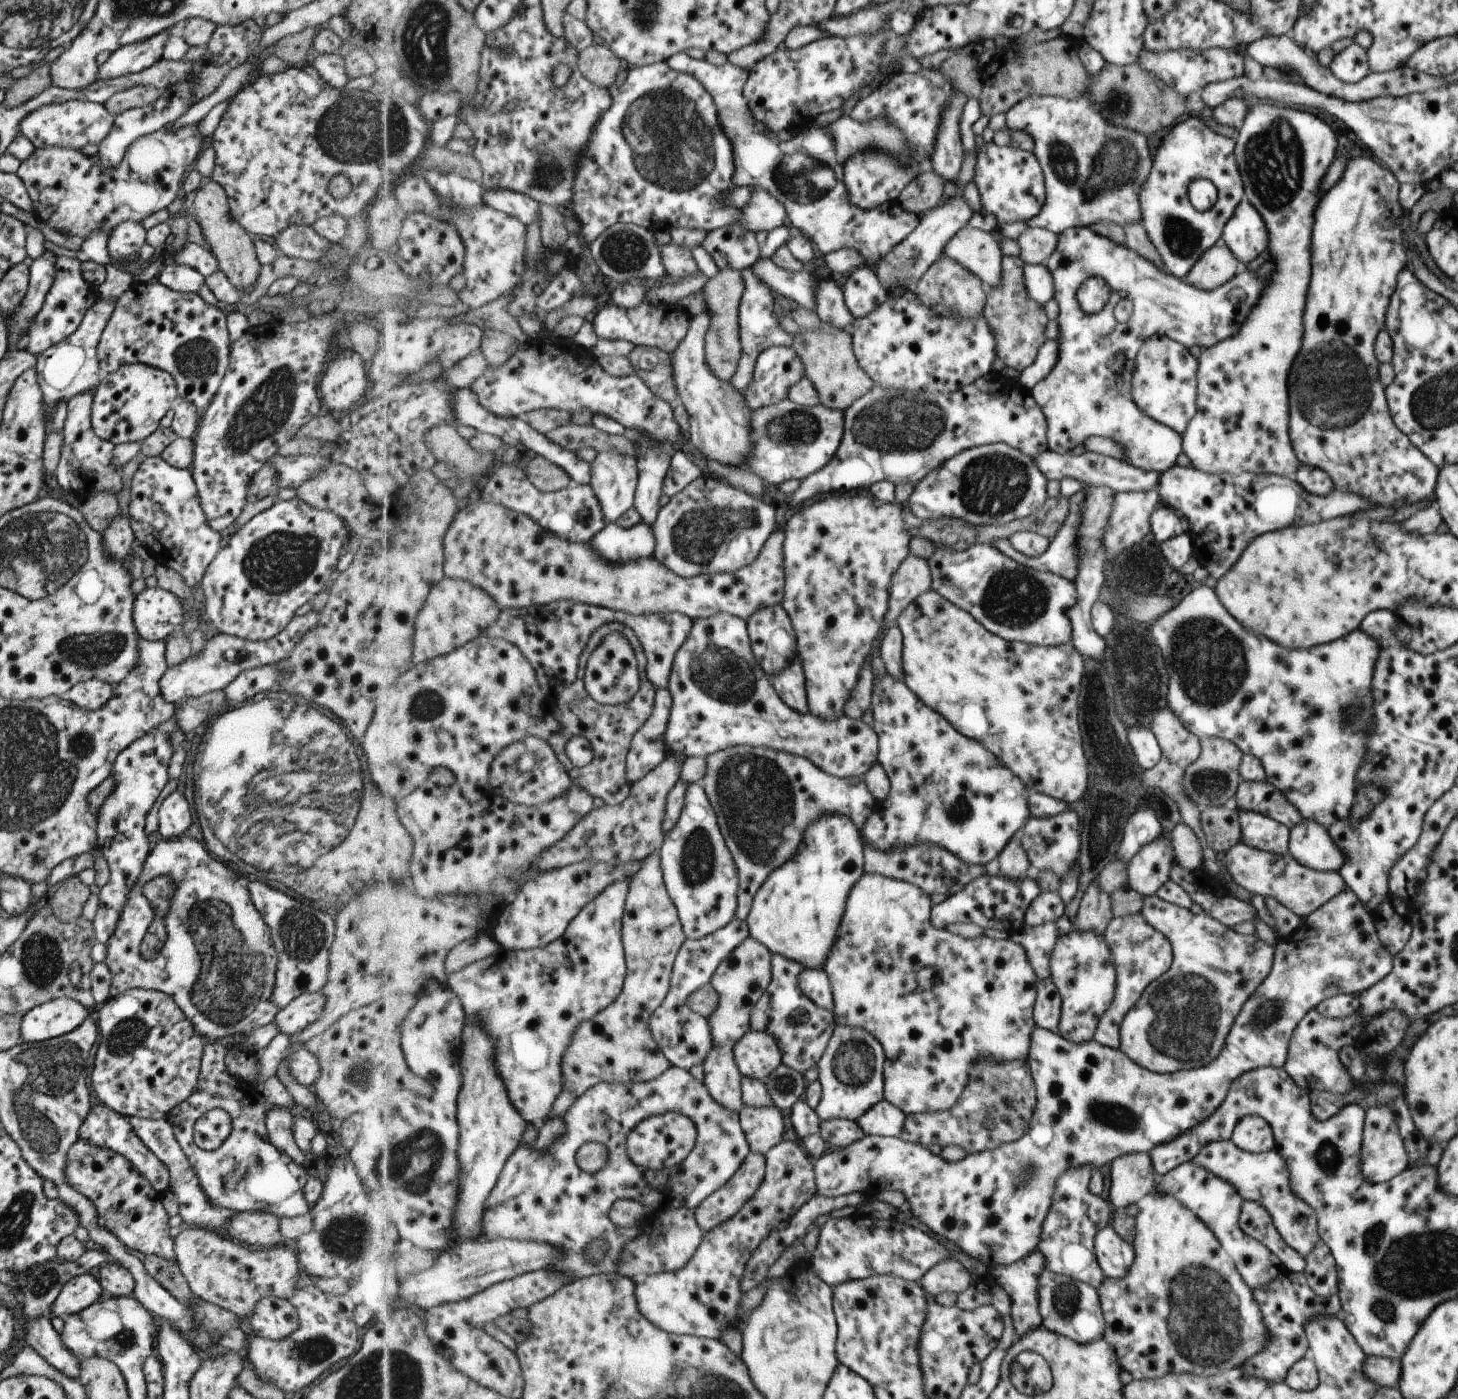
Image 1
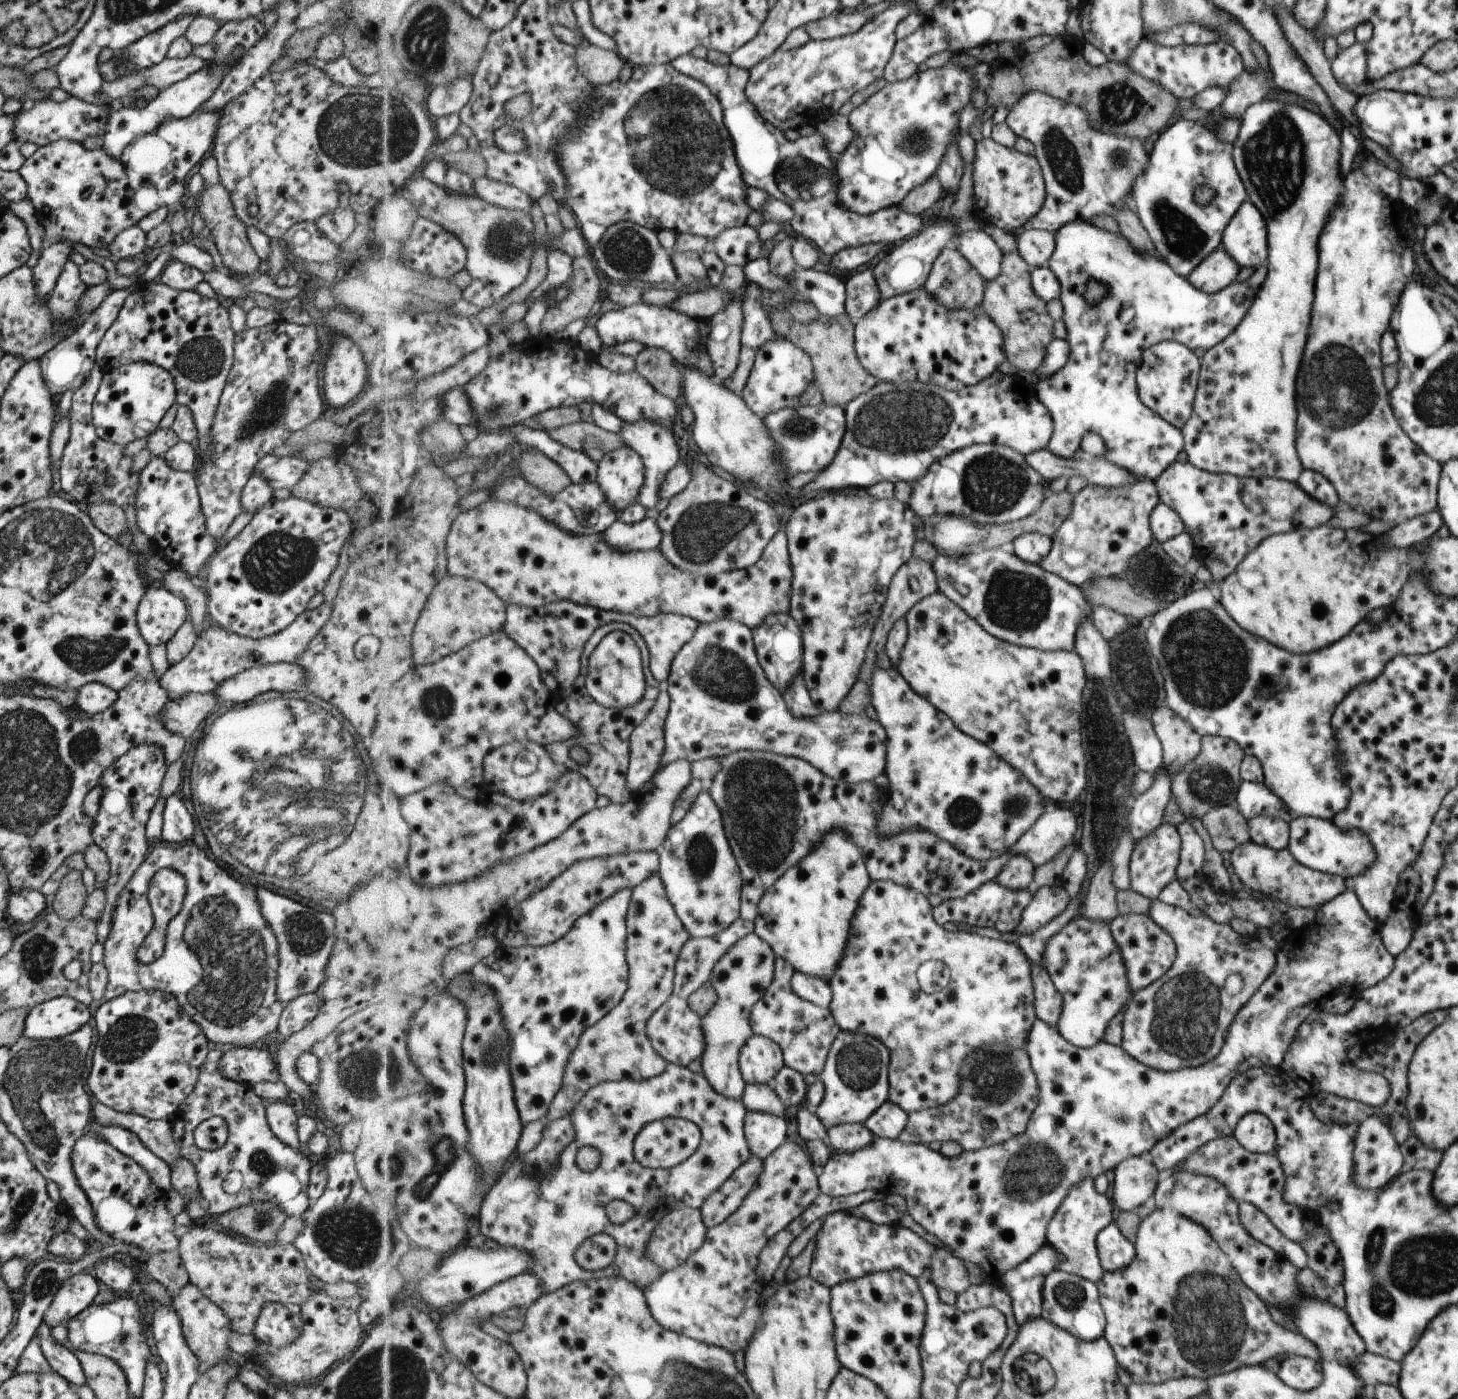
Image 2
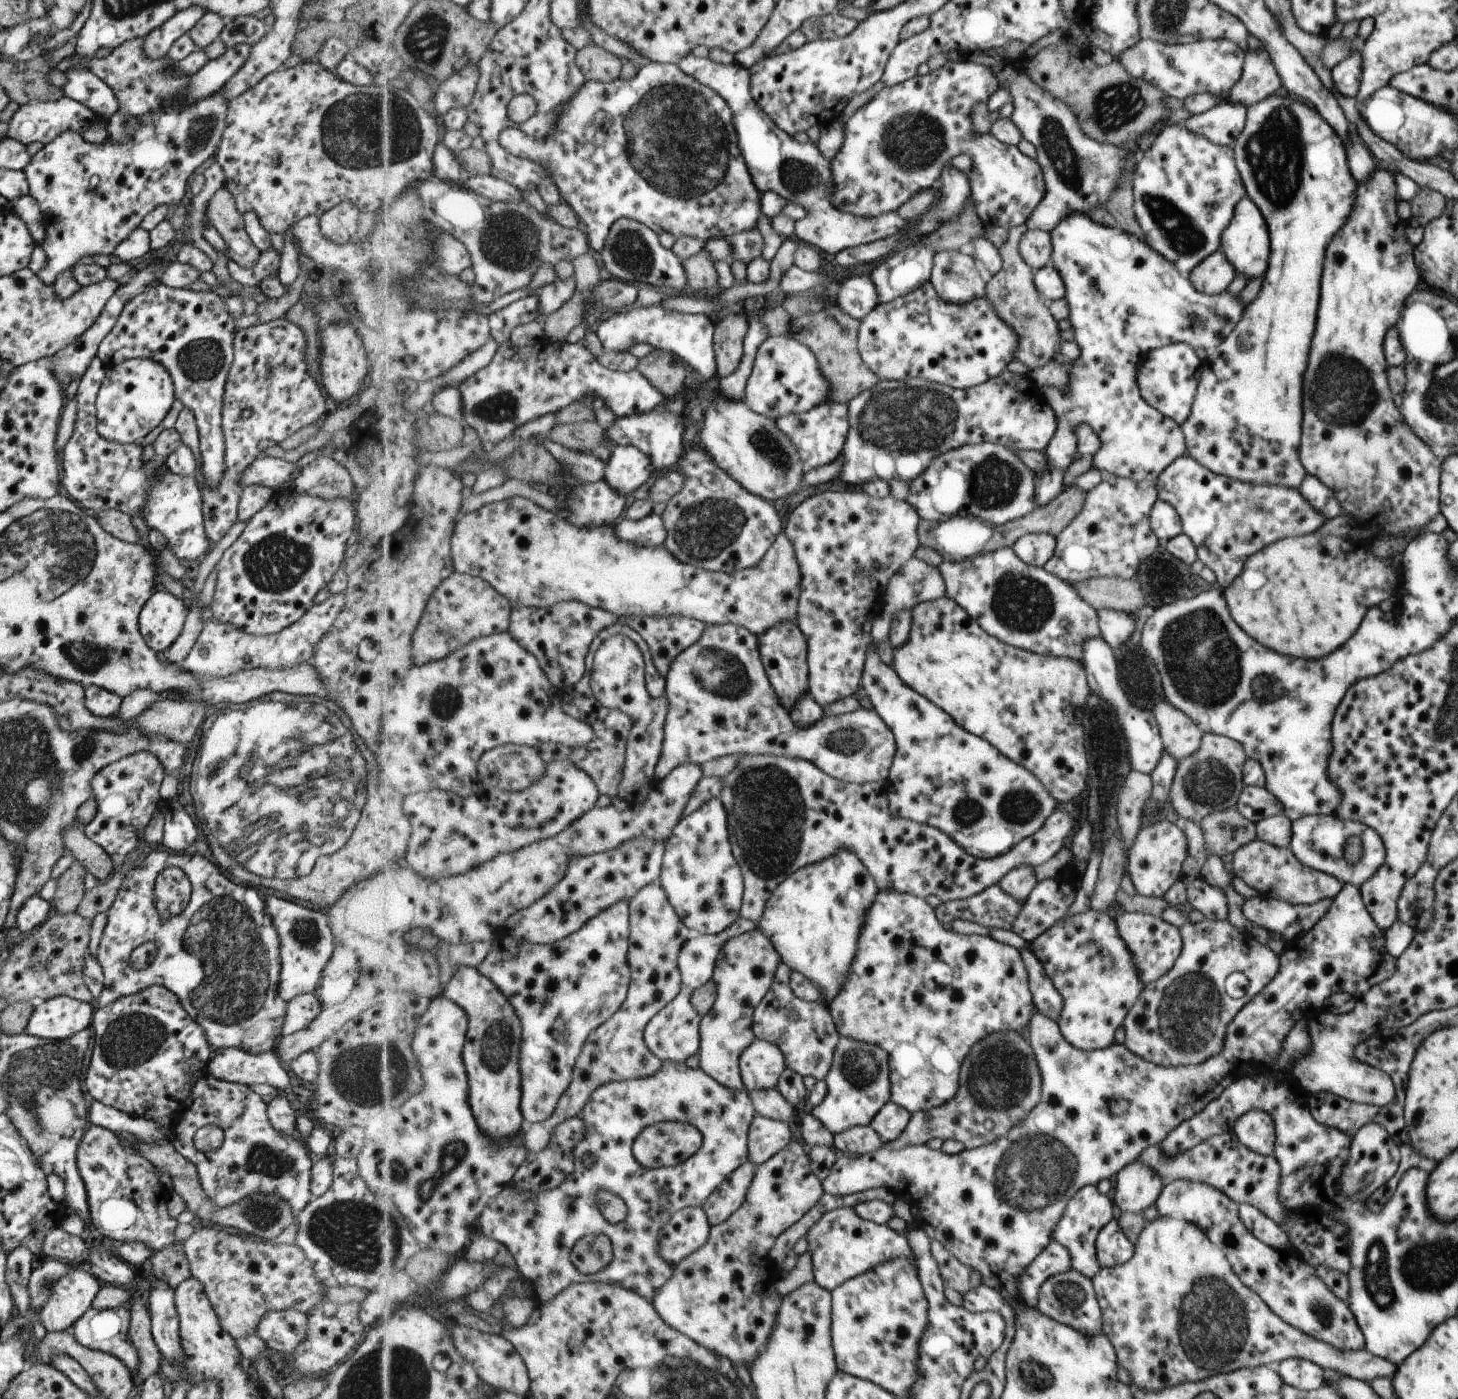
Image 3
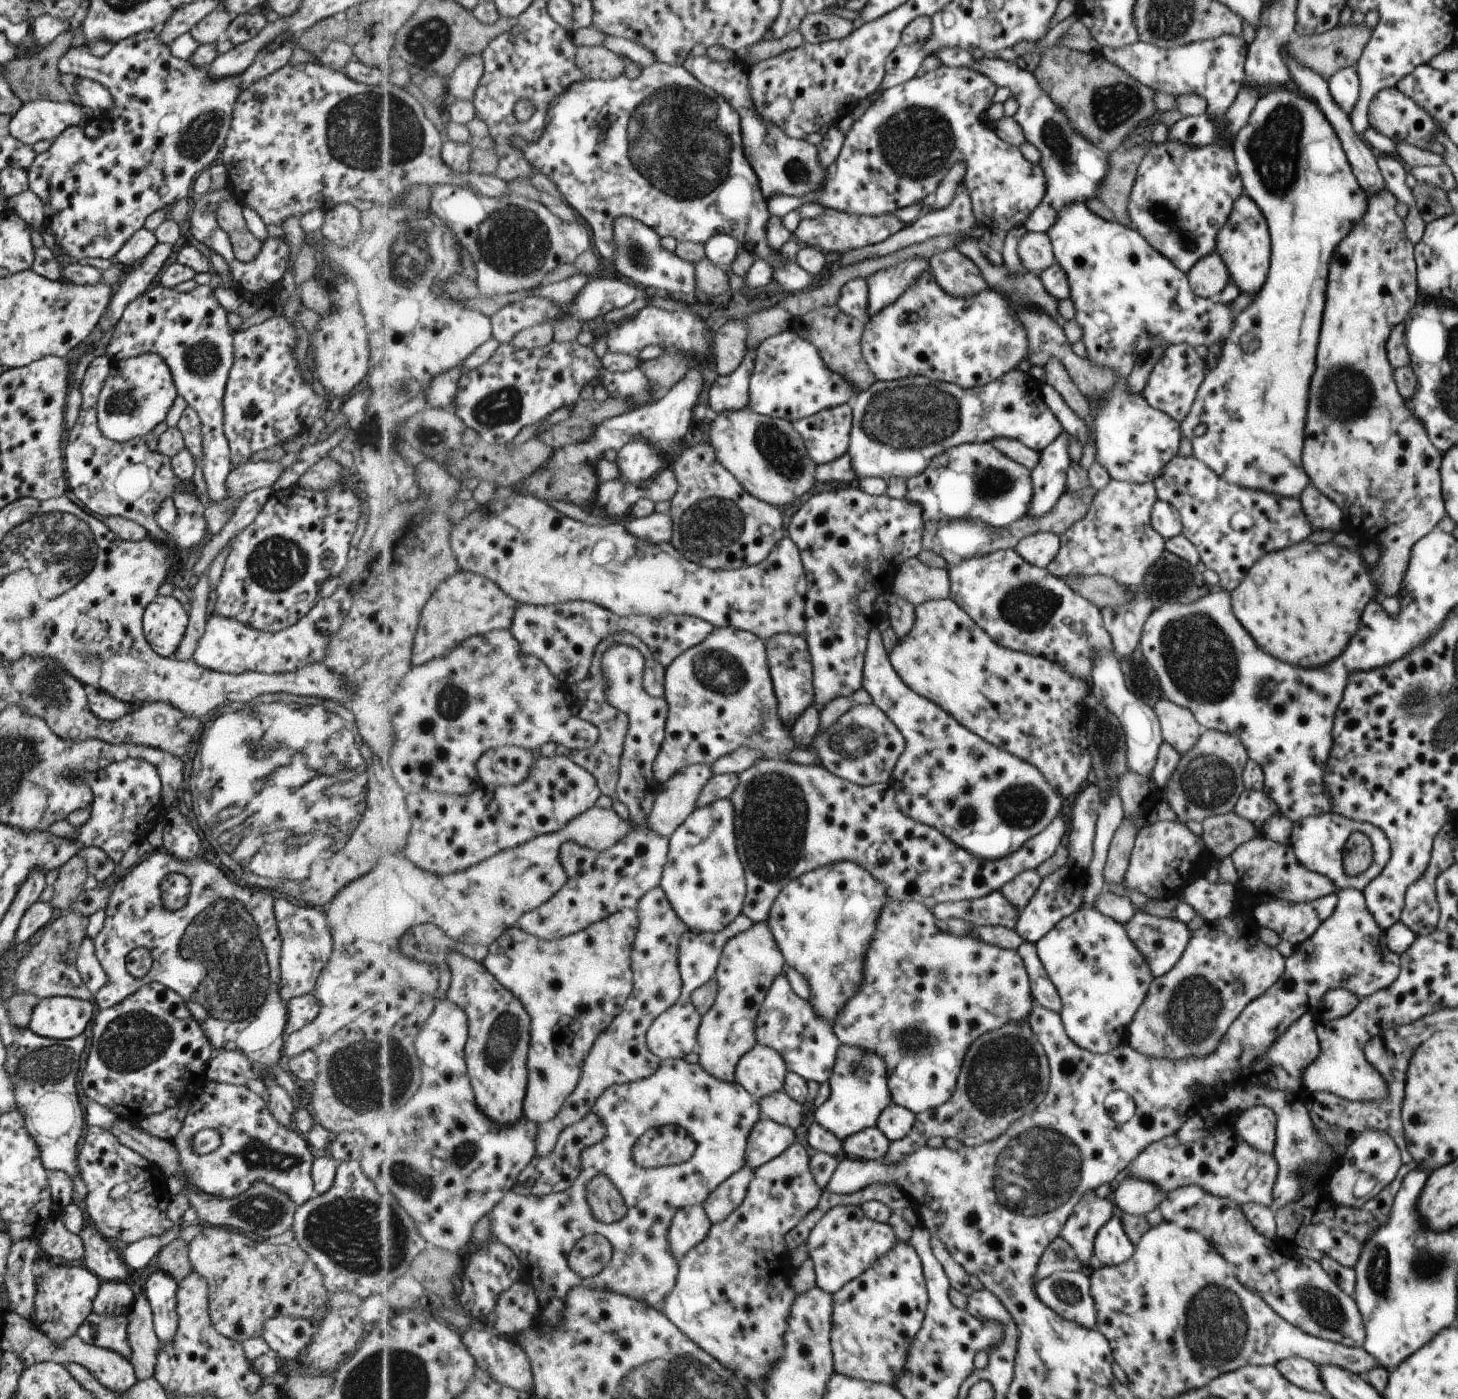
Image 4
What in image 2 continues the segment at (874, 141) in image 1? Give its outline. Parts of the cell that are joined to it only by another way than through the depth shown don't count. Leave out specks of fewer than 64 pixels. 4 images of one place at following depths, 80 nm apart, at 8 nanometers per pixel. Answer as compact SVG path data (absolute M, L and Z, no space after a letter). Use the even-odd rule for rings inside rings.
M838 113L828 121L821 121L817 126L817 132L824 136L830 155L835 161L856 138L856 131L852 129L848 116Z

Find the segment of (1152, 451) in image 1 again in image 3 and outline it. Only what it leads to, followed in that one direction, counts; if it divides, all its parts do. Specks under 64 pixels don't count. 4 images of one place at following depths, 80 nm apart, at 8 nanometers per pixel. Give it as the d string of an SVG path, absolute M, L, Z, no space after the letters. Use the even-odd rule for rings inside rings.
M1069 213L1067 217L1063 217L1059 224L1055 228L1051 229L1052 243L1052 261L1055 270L1060 274L1062 278L1065 294L1063 298L1068 304L1068 320L1073 328L1073 341L1079 347L1080 356L1069 364L1069 385L1068 390L1063 393L1060 390L1054 389L1053 387L1043 387L1045 395L1045 403L1047 403L1057 416L1057 430L1051 440L1048 442L1045 451L1047 458L1047 466L1044 473L1036 473L1036 503L1037 507L1044 507L1051 502L1063 489L1063 472L1065 472L1067 466L1072 463L1073 453L1076 452L1076 435L1073 432L1073 428L1081 422L1085 422L1087 426L1097 435L1100 442L1100 447L1097 450L1095 457L1095 464L1099 469L1103 469L1105 475L1111 475L1114 477L1125 477L1134 481L1151 481L1160 476L1161 472L1171 465L1177 457L1180 457L1183 452L1187 449L1187 445L1184 442L1184 433L1180 429L1180 425L1173 422L1170 418L1162 415L1157 409L1151 408L1141 398L1137 383L1136 383L1136 372L1140 365L1140 361L1144 358L1145 354L1150 350L1171 344L1171 343L1187 343L1191 348L1203 348L1206 352L1210 352L1216 348L1220 342L1228 336L1229 333L1235 328L1237 321L1240 320L1240 314L1244 312L1244 306L1241 304L1241 300L1233 295L1225 293L1219 293L1216 295L1206 295L1197 291L1193 288L1192 283L1188 281L1188 277L1181 275L1173 266L1172 262L1169 262L1163 255L1157 254L1144 240L1137 238L1134 234L1129 234L1122 231L1119 227L1110 227L1102 225L1101 223L1095 222L1092 218L1089 218L1088 214L1085 213Z

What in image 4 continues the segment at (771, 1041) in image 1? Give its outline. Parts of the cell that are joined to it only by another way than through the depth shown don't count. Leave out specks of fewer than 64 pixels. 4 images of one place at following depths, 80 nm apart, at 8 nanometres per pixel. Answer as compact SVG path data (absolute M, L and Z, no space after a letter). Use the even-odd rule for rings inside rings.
M758 1042L737 1065L736 1081L760 1102L766 1096L784 1090L788 1071L778 1050Z

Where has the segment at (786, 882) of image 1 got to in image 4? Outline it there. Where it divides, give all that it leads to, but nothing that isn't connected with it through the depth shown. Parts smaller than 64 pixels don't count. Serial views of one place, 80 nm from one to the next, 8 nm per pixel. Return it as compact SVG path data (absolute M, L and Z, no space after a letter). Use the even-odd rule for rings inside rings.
M845 861L815 869L793 879L781 891L768 916L767 922L783 951L787 966L796 968L807 977L813 991L809 1001L833 1026L847 1003L861 990L865 980L865 961L874 934L877 934L878 920L889 902L885 883L876 879L865 867Z

